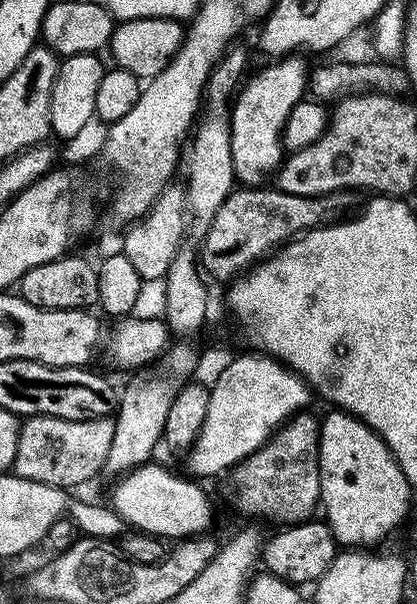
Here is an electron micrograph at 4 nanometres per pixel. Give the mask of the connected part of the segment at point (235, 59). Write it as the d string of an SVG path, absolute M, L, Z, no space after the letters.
M237 45L229 46L221 59L212 67L208 75L206 88L206 115L199 118L195 124L194 134L191 136L192 152L187 152L188 183L186 182L186 211L190 216L190 231L196 237L203 237L209 225L214 221L218 209L222 209L222 201L234 190L237 182L234 173L234 157L230 153L230 129L232 116L229 104L233 102L238 88L245 82L244 70L248 67L248 55Z

